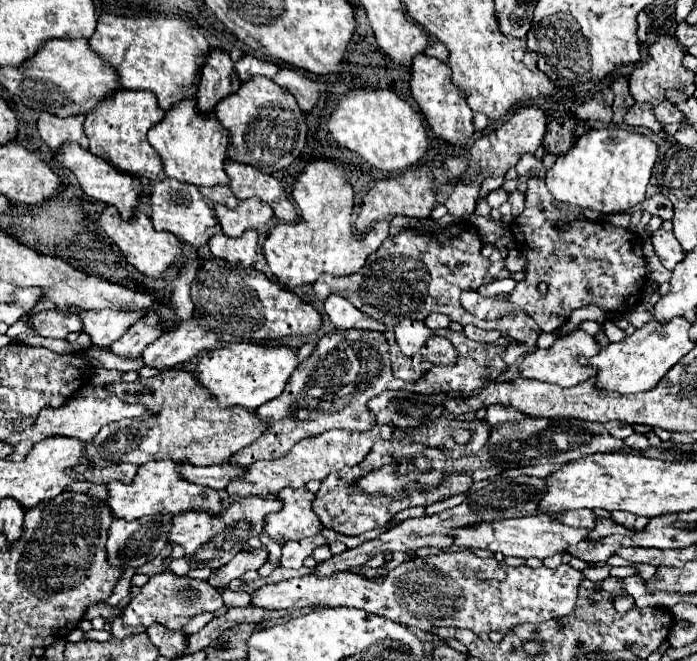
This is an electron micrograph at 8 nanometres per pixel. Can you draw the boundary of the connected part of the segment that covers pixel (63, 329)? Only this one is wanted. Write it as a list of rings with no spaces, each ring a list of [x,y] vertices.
[[[57,310],[39,312],[29,318],[29,324],[39,336],[49,336],[49,338],[67,338],[69,332],[81,330],[81,318],[77,314],[61,316],[57,314]]]

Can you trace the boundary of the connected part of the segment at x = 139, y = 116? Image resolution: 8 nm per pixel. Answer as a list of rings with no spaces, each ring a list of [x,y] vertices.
[[[117,90],[113,96],[101,100],[97,108],[85,116],[85,136],[89,138],[89,150],[125,174],[157,180],[163,172],[163,166],[147,142],[147,132],[159,124],[163,116],[165,112],[159,108],[153,92]]]

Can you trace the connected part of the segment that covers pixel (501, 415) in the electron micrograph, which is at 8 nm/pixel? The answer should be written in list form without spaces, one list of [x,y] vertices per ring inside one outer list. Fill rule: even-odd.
[[[489,406],[485,418],[483,418],[489,426],[497,424],[497,422],[507,422],[507,420],[521,420],[521,414],[513,414],[513,410],[501,410],[501,406]]]

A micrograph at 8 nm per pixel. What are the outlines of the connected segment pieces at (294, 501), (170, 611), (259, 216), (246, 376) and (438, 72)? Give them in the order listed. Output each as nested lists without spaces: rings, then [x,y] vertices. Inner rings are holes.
[[[283,488],[277,492],[283,508],[275,514],[265,516],[263,532],[277,544],[285,544],[289,540],[301,540],[315,536],[323,530],[321,520],[313,512],[311,504],[315,494],[307,488]]]
[[[163,572],[163,574],[151,576],[149,582],[141,586],[139,594],[133,596],[131,602],[125,606],[121,620],[123,620],[123,626],[143,624],[147,628],[151,624],[163,624],[169,630],[179,630],[195,614],[215,612],[221,606],[223,606],[223,598],[217,594],[217,590],[213,590],[211,586],[205,586],[205,580],[191,580],[191,578],[177,576],[173,572]]]
[[[257,198],[241,202],[237,210],[225,210],[225,206],[215,206],[215,214],[223,234],[227,234],[229,238],[239,238],[245,230],[261,232],[275,218],[273,210]]]
[[[235,342],[205,352],[197,362],[195,378],[219,402],[221,408],[241,406],[247,410],[255,410],[257,406],[281,394],[297,364],[299,360],[295,350],[287,346],[259,346],[249,342]]]
[[[417,54],[413,58],[411,70],[411,92],[421,112],[425,114],[431,130],[453,146],[467,146],[475,128],[473,128],[473,110],[467,104],[467,94],[459,90],[451,80],[451,68],[447,62],[439,62],[437,58]]]

